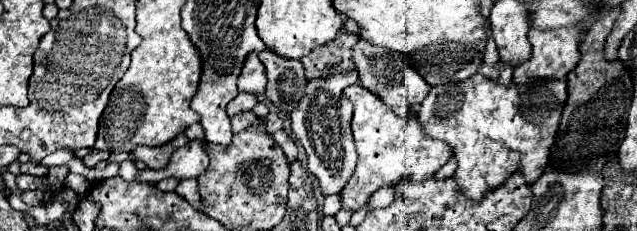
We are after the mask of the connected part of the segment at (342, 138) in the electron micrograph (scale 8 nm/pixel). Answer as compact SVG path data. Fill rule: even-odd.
M351 70L347 76L331 76L331 80L311 80L307 84L305 98L299 102L299 108L291 112L291 134L297 140L299 146L303 146L307 156L307 172L317 178L321 194L331 196L339 194L349 178L353 176L355 164L357 164L357 152L355 142L351 136L351 116L353 116L353 104L343 96L343 90L349 84L357 84L357 72ZM311 134L317 134L323 144L323 156L315 152Z

